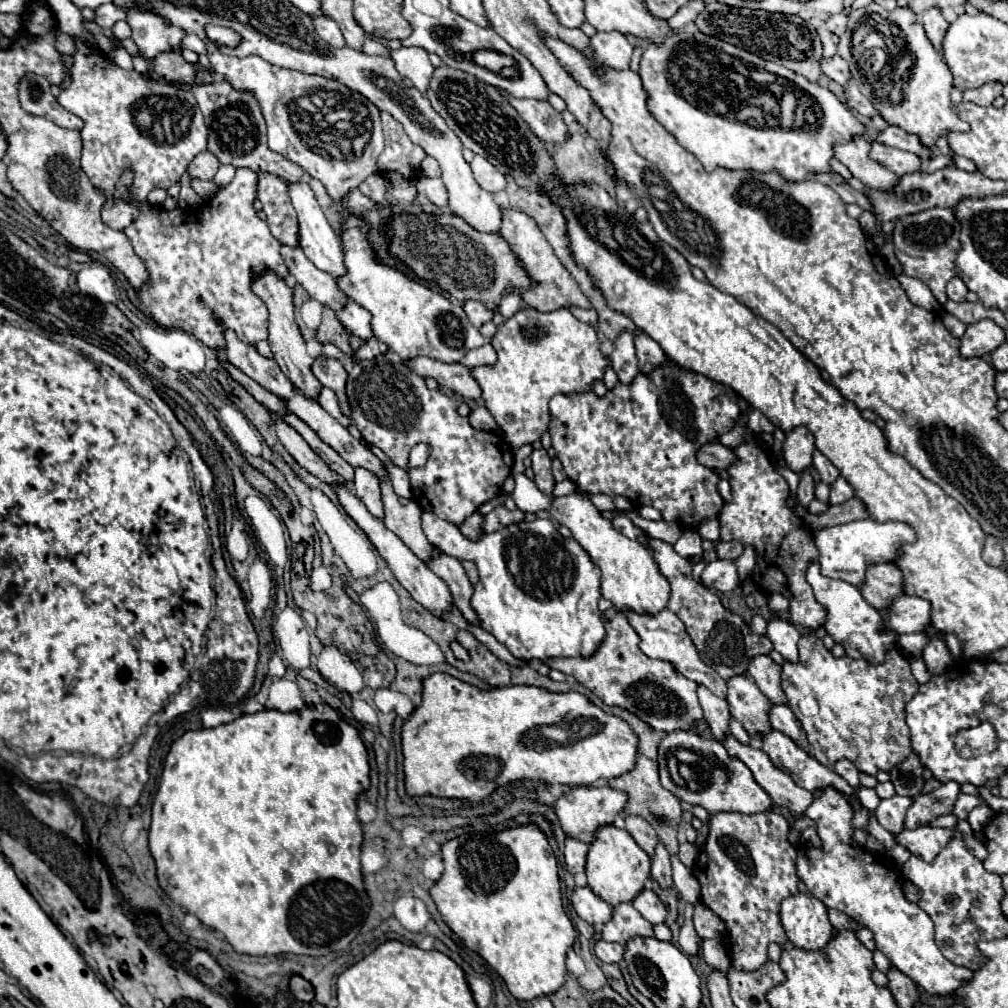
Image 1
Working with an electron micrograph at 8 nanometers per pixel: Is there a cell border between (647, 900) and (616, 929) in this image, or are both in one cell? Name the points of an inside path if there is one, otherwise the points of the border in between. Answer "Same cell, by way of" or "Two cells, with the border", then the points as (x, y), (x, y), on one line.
Two cells, with the border (632, 903), (632, 905), (638, 910), (638, 913), (641, 913), (641, 916), (645, 918), (646, 921), (649, 921), (651, 924), (654, 925)

